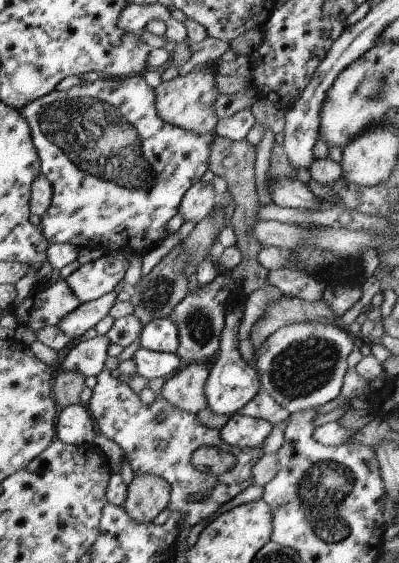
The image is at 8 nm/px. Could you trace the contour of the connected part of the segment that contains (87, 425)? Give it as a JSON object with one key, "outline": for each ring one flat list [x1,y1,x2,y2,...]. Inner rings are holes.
{"outline":[[74,404,56,413,54,436,63,444,71,446,90,443,95,436,92,418,84,404]]}

